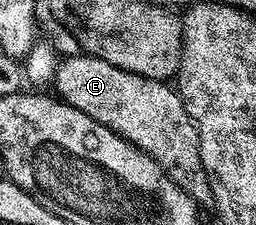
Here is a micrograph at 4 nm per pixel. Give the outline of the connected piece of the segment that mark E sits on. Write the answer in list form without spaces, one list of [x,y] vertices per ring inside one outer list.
[[[64,56],[57,65],[54,73],[56,88],[60,91],[59,99],[70,105],[72,108],[82,110],[94,122],[106,126],[115,136],[121,136],[133,147],[145,153],[169,176],[173,182],[188,195],[191,200],[195,200],[197,205],[211,205],[214,197],[212,195],[212,184],[208,181],[208,175],[202,164],[202,154],[200,153],[200,139],[196,133],[196,123],[190,118],[190,114],[184,105],[184,99],[179,91],[171,83],[154,78],[139,76],[133,72],[122,70],[118,66],[110,66],[102,58],[93,56]]]

